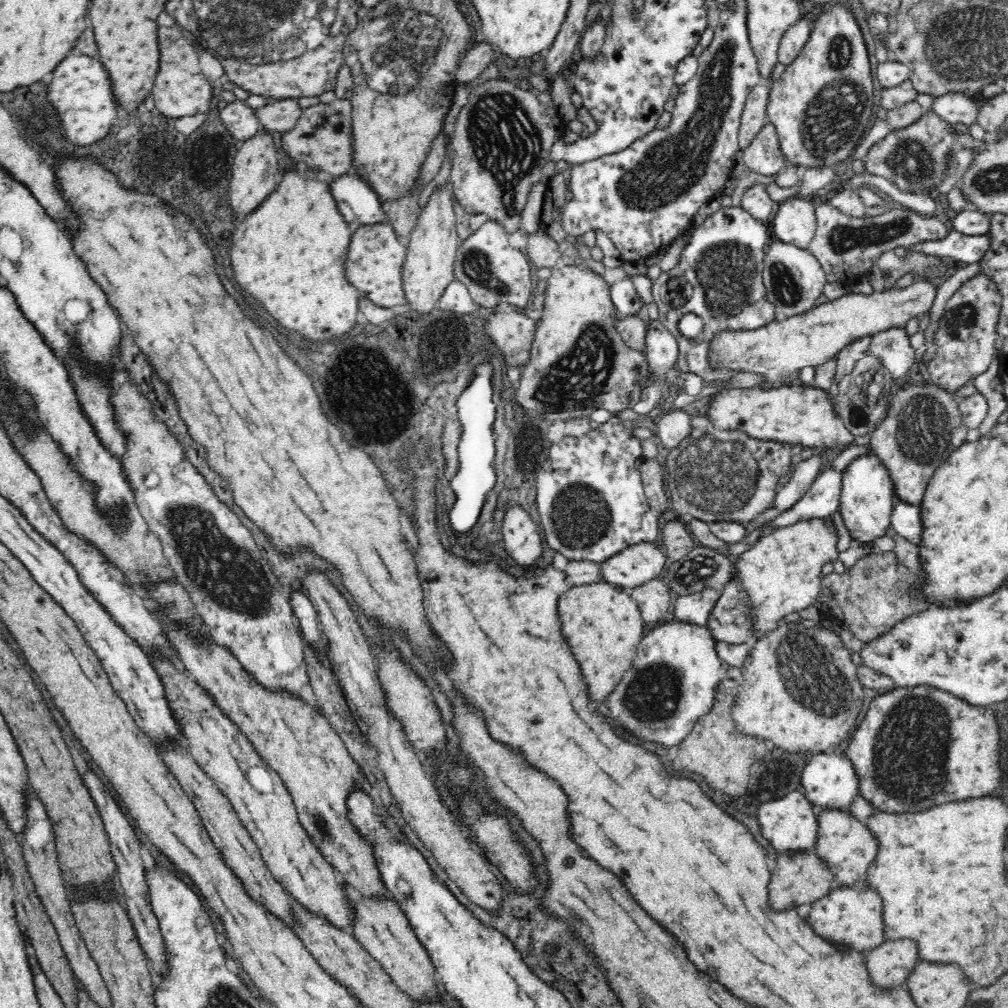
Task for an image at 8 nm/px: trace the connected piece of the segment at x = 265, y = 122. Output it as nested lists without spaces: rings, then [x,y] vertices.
[[[287,98],[264,105],[256,109],[255,113],[261,128],[280,135],[296,126],[298,118],[302,116],[302,110],[297,99]]]

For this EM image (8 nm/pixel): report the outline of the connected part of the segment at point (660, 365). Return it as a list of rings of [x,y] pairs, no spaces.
[[[659,319],[648,322],[643,352],[651,377],[641,390],[640,402],[632,409],[638,414],[651,415],[660,398],[670,398],[680,383],[676,378],[678,343]]]

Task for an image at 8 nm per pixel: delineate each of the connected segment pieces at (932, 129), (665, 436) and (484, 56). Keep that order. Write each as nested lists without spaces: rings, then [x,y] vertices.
[[[933,110],[928,114],[924,112],[916,122],[891,131],[868,150],[864,158],[865,172],[869,176],[886,178],[904,192],[931,193],[931,189],[946,178],[947,157],[951,155],[954,144],[966,149],[975,147],[977,142],[970,130],[958,133],[953,124],[944,121]]]
[[[671,409],[664,412],[655,421],[655,438],[666,448],[676,448],[692,432],[690,415],[682,409]]]
[[[480,42],[469,52],[465,58],[459,60],[455,78],[457,83],[468,83],[474,81],[482,71],[496,60],[496,50],[490,44]]]

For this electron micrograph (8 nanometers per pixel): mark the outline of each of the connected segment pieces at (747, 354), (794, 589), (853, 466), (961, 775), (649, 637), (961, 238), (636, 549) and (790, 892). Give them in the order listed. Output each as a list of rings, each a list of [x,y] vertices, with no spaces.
[[[918,278],[908,288],[897,290],[894,286],[884,292],[874,291],[870,296],[849,290],[841,298],[818,305],[809,312],[786,320],[772,320],[756,330],[720,330],[708,346],[708,365],[712,369],[728,367],[738,372],[754,372],[762,375],[764,382],[776,385],[795,383],[798,370],[828,362],[850,342],[888,328],[905,328],[910,318],[921,319],[932,308],[939,287],[940,284]]]
[[[826,518],[816,520],[802,520],[798,524],[780,528],[767,534],[758,534],[753,538],[753,547],[739,557],[734,557],[733,578],[738,581],[744,591],[748,593],[752,605],[752,622],[757,637],[762,637],[763,631],[774,631],[778,628],[777,622],[791,612],[798,612],[817,601],[821,583],[824,578],[822,567],[825,563],[838,560],[837,529],[834,523],[827,522]]]
[[[871,452],[866,454],[866,456],[862,456],[861,454],[856,455],[848,466],[846,466],[842,474],[842,493],[839,503],[839,512],[852,539],[862,542],[865,546],[870,546],[874,540],[889,535],[891,533],[891,515],[897,502],[898,499],[895,496],[892,479],[886,467],[877,456],[874,456]]]
[[[927,685],[897,686],[873,697],[860,728],[856,728],[850,744],[842,751],[850,757],[850,763],[854,763],[858,794],[870,801],[876,808],[875,812],[915,813],[944,802],[988,796],[996,790],[1006,776],[1002,742],[998,718],[990,708],[967,703],[942,689]]]
[[[673,619],[664,625],[648,629],[637,646],[632,668],[624,674],[624,680],[608,696],[610,718],[640,740],[664,746],[674,746],[682,742],[690,734],[697,720],[710,712],[718,684],[726,677],[725,671],[720,669],[722,660],[716,651],[716,641],[706,625],[687,624],[680,619]]]
[[[950,229],[942,240],[929,240],[913,244],[911,251],[932,256],[953,258],[955,261],[978,263],[990,246],[989,236],[968,236]]]
[[[644,541],[602,563],[600,580],[629,591],[660,576],[667,566],[667,557],[658,544]]]
[[[814,848],[808,852],[785,852],[778,858],[778,866],[780,870],[772,874],[772,882],[770,882],[770,904],[776,910],[784,910],[790,904],[798,904],[798,906],[810,904],[826,896],[834,887],[838,887],[832,869],[824,859],[818,857]]]

